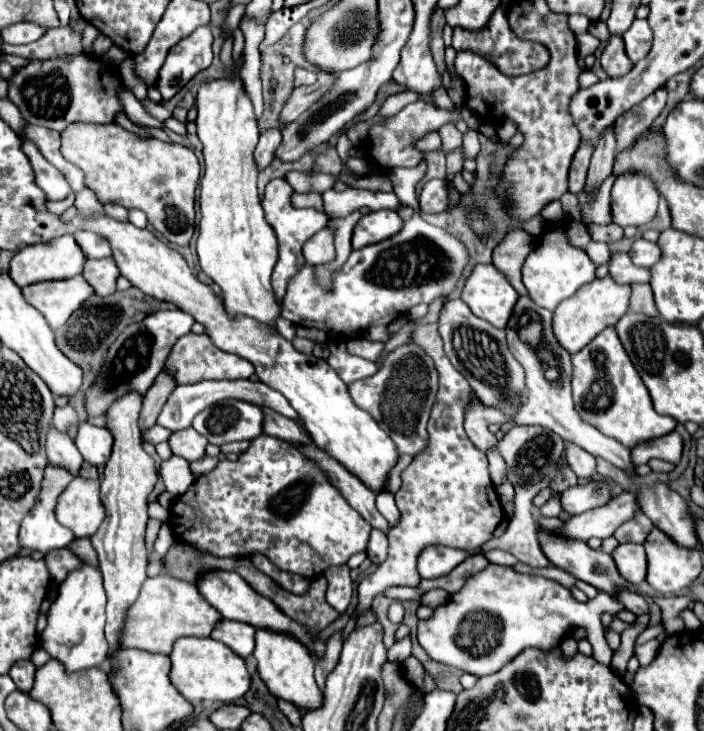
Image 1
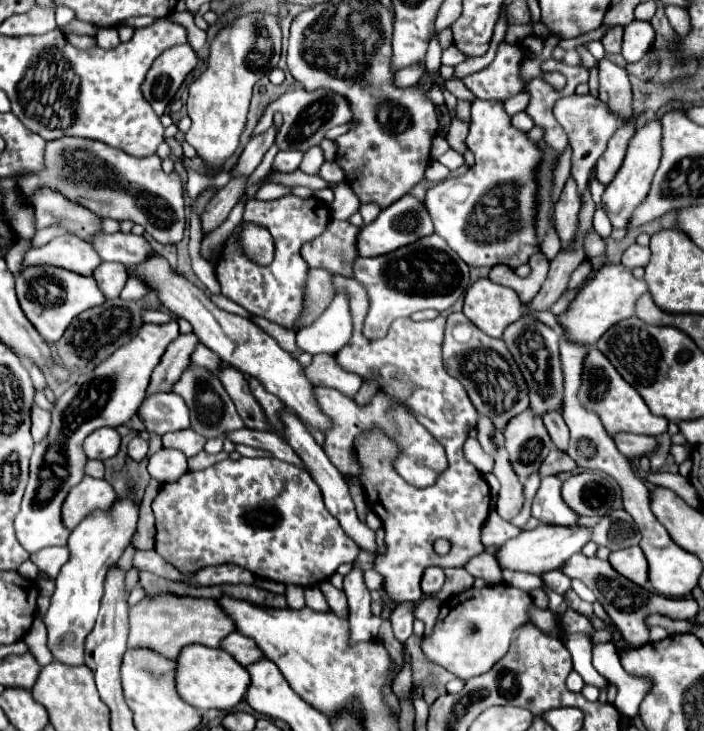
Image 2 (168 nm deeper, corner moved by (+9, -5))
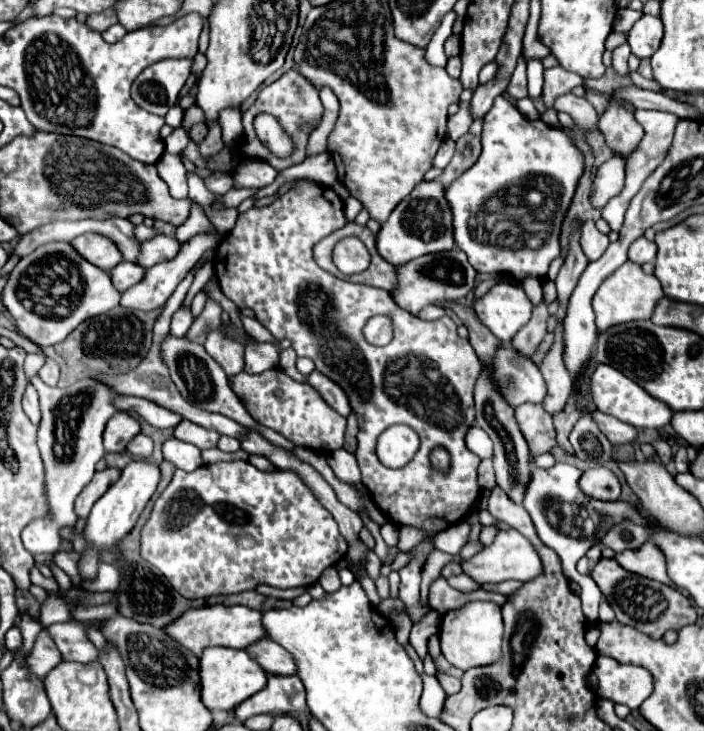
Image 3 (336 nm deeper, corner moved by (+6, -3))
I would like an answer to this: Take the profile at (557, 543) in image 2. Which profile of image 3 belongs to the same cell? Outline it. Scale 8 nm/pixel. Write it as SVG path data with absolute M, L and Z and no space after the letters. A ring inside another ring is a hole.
M508 529L508 531L500 531L494 539L492 545L484 547L484 551L476 553L472 559L462 563L464 573L468 573L474 581L478 583L500 583L500 581L508 581L508 579L516 579L516 581L532 581L534 577L542 575L542 561L538 551L534 549L534 545L516 529Z

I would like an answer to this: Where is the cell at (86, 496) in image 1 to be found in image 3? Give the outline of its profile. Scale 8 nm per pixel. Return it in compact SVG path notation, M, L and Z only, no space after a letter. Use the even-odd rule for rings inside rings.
M104 469L104 471L98 471L94 473L94 479L82 489L82 493L76 497L76 505L74 505L74 511L78 517L86 519L92 505L108 491L108 487L112 483L116 483L120 477L120 471L118 469Z

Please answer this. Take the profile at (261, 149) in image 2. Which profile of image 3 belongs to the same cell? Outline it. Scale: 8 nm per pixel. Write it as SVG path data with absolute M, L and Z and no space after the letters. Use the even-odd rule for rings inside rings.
M216 171L216 173L212 173L210 177L206 177L204 183L206 183L206 187L208 187L212 193L216 193L216 195L224 195L226 191L230 191L230 189L234 187L232 171L228 171L228 173Z

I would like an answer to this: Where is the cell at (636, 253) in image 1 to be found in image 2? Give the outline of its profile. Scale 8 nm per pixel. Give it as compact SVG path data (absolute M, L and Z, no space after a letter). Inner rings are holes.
M633 243L621 257L621 263L627 267L627 269L635 269L635 267L645 267L649 263L649 257L651 257L651 251L649 247L641 247L637 243Z

